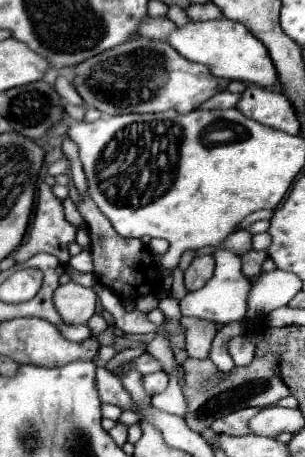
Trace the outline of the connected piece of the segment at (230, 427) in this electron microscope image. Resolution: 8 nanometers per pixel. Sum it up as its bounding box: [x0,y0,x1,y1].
[212,407,260,435]

